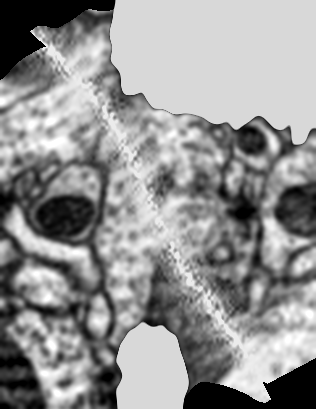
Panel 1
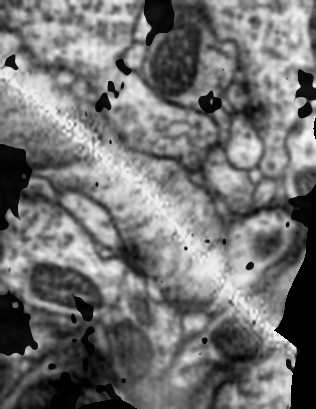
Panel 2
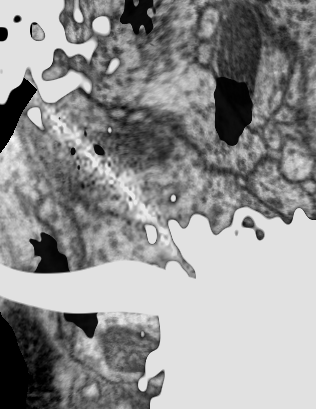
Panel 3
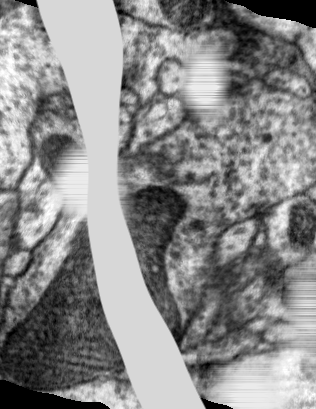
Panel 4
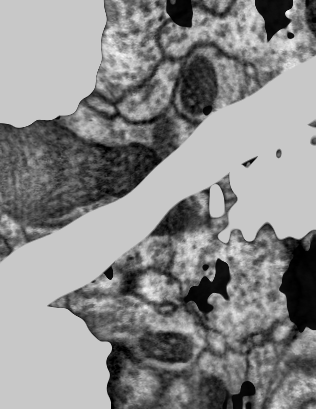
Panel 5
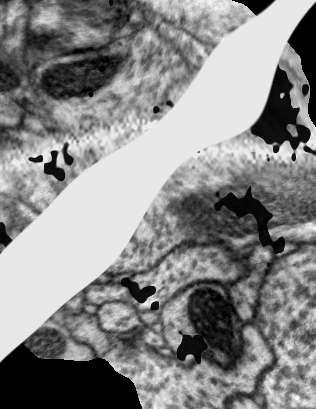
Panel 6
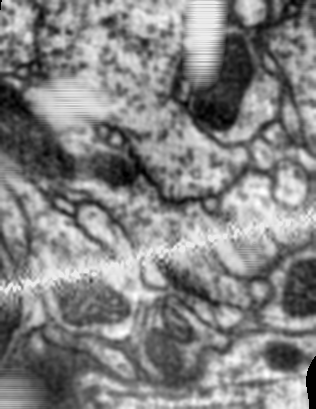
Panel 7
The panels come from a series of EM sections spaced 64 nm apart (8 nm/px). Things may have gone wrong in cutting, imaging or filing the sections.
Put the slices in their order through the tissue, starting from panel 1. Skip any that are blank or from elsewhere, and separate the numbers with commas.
1, 4, 5, 6, 2, 3, 7

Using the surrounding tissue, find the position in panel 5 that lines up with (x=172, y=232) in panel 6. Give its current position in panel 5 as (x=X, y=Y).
(x=202, y=214)

